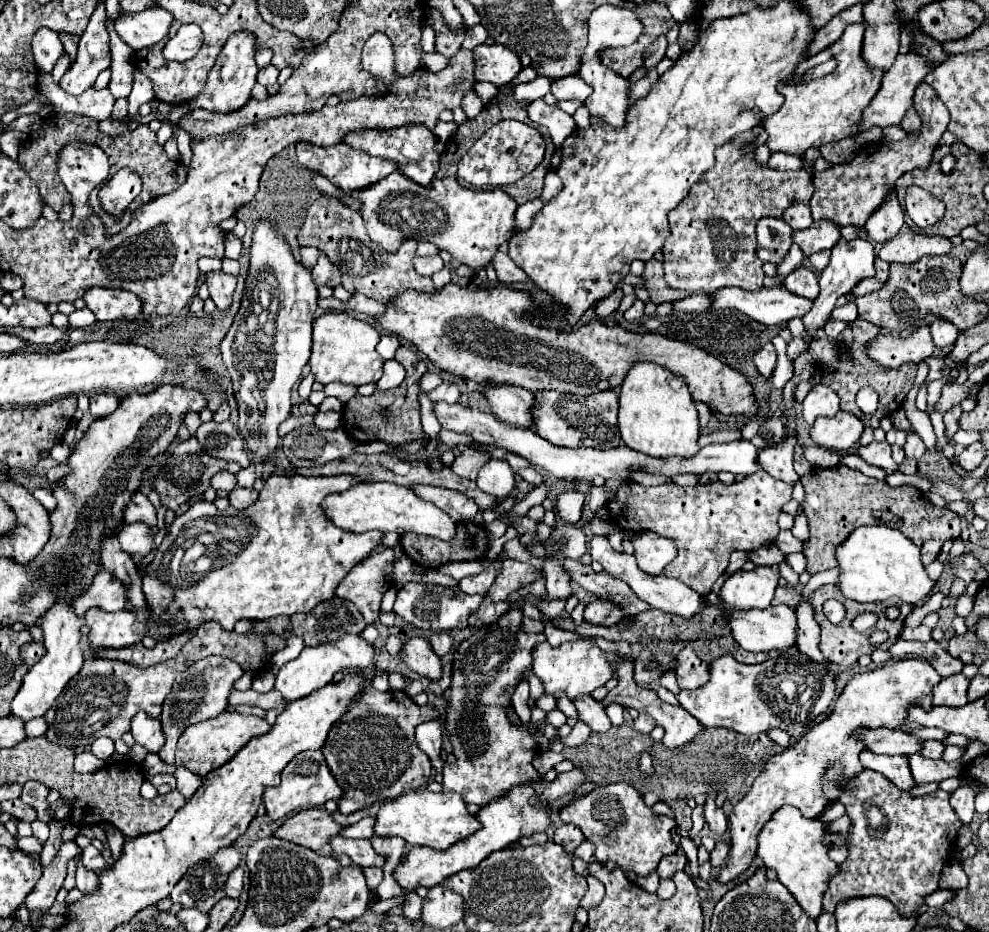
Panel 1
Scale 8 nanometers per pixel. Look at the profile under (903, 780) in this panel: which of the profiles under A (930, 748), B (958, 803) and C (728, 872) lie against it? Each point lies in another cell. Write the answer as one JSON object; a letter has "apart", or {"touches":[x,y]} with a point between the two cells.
{"A":"apart","B":"apart","C":{"touches":[859,758]}}

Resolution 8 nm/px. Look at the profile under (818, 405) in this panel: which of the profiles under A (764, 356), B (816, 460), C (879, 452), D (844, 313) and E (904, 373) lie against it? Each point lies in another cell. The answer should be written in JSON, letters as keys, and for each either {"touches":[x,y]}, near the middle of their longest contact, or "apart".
{"A":"apart","B":"apart","C":"apart","D":"apart","E":{"touches":[834,392]}}

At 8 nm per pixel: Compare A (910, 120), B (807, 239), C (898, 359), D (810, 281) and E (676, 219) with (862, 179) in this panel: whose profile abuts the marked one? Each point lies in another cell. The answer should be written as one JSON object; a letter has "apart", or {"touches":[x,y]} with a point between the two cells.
{"A":{"touches":[919,117]},"B":{"touches":[829,218]},"C":"apart","D":"apart","E":{"touches":[814,189]}}

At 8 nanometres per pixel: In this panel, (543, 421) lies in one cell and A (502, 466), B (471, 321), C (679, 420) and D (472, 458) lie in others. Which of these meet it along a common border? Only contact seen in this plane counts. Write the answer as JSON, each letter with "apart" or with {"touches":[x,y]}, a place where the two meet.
{"A":"apart","B":{"touches":[572,393]},"C":{"touches":[617,417]},"D":"apart"}

